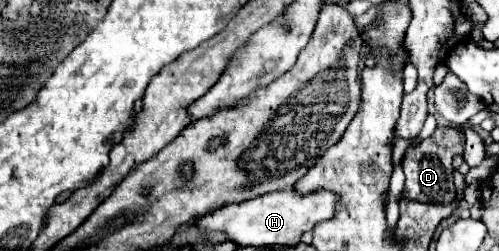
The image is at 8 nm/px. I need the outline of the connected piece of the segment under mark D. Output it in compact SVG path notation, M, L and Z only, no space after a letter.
M438 125L432 137L424 139L418 145L410 145L402 157L402 169L406 175L404 199L420 201L420 203L430 203L430 205L440 205L440 203L452 203L456 197L454 191L454 181L452 181L452 159L454 155L460 155L464 149L464 133L454 129L454 127L444 127Z

